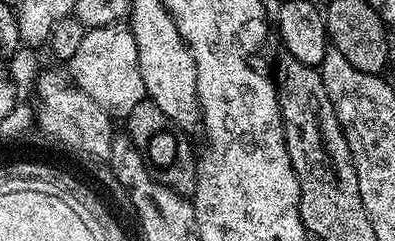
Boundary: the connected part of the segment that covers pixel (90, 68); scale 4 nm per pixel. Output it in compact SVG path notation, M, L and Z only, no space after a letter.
M124 23L87 30L78 51L66 62L66 73L73 85L86 91L113 119L127 119L130 111L146 99L142 71L138 67L138 47L132 30Z

